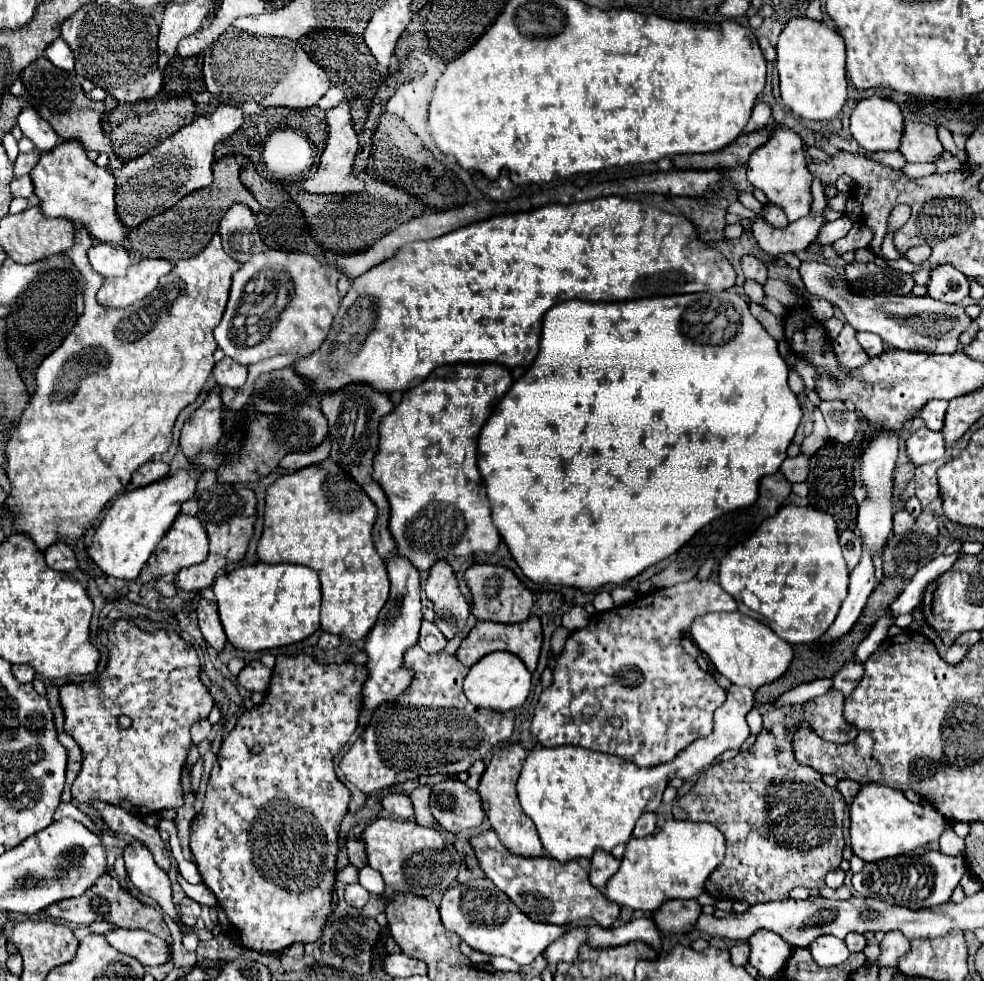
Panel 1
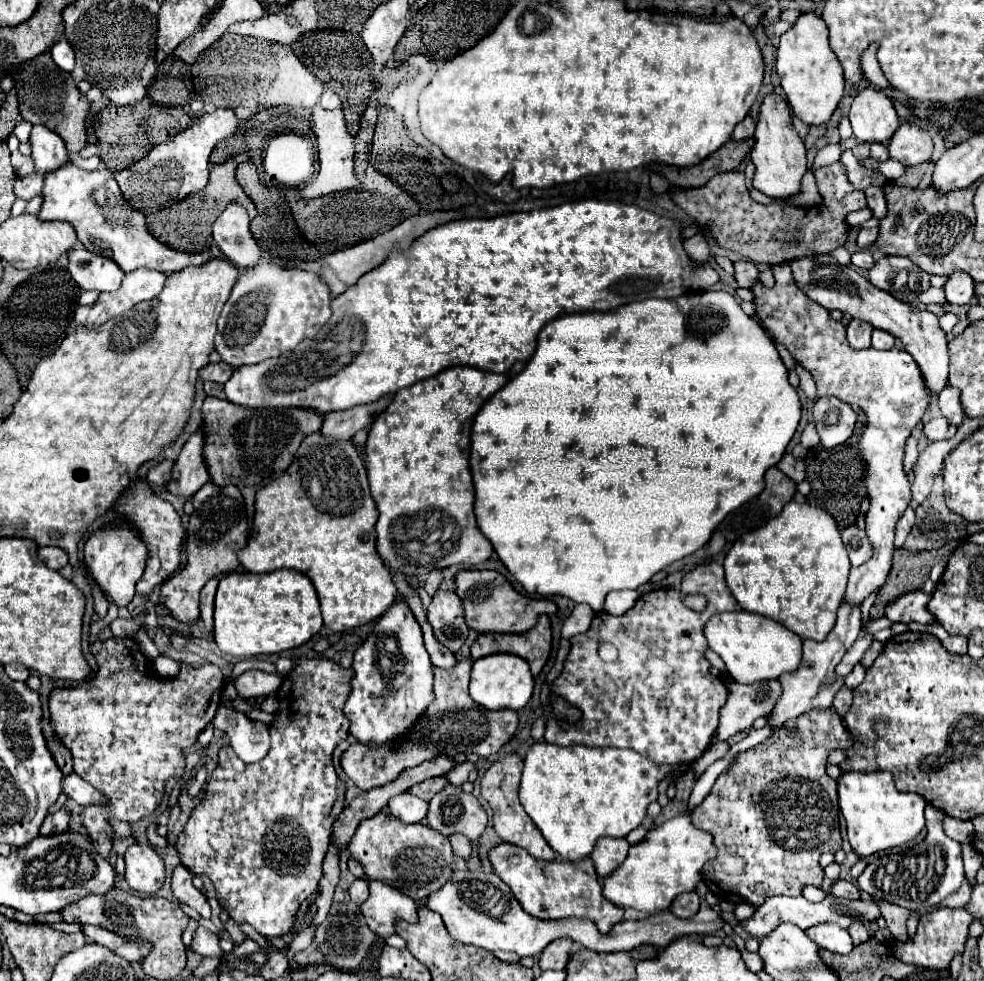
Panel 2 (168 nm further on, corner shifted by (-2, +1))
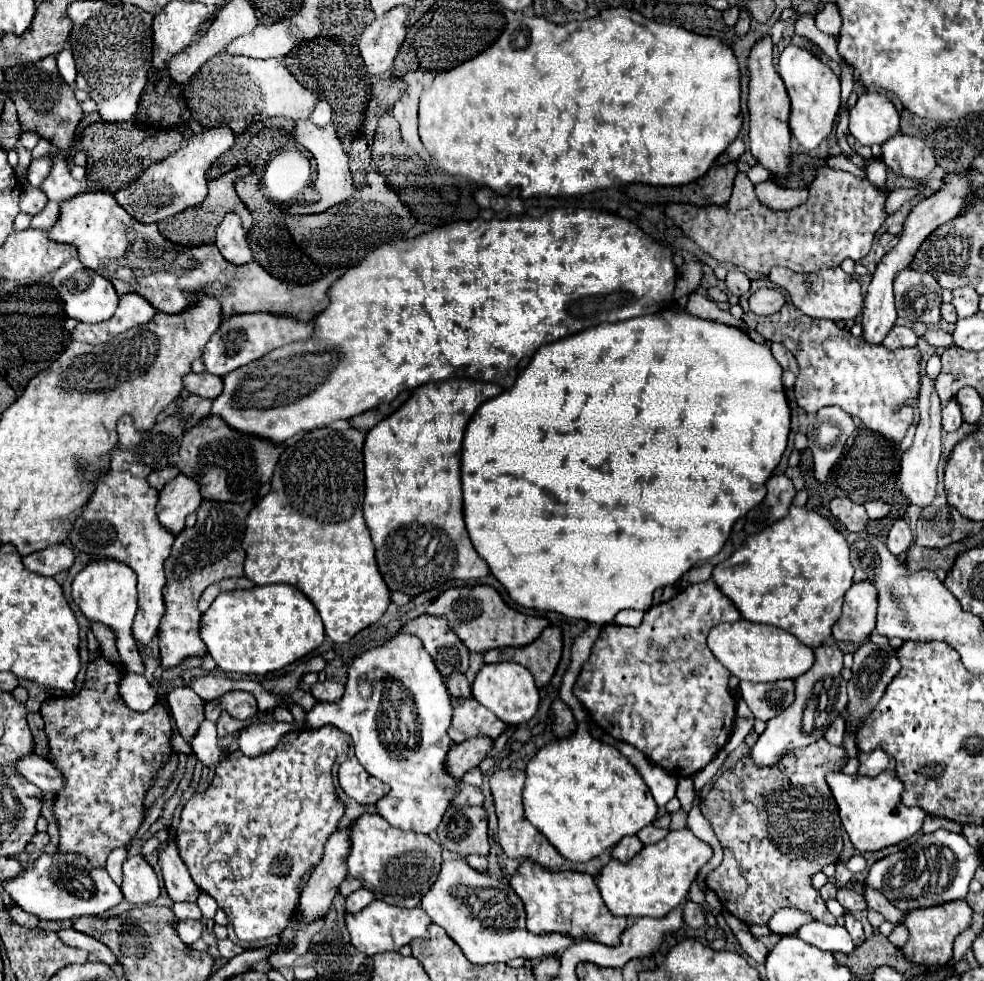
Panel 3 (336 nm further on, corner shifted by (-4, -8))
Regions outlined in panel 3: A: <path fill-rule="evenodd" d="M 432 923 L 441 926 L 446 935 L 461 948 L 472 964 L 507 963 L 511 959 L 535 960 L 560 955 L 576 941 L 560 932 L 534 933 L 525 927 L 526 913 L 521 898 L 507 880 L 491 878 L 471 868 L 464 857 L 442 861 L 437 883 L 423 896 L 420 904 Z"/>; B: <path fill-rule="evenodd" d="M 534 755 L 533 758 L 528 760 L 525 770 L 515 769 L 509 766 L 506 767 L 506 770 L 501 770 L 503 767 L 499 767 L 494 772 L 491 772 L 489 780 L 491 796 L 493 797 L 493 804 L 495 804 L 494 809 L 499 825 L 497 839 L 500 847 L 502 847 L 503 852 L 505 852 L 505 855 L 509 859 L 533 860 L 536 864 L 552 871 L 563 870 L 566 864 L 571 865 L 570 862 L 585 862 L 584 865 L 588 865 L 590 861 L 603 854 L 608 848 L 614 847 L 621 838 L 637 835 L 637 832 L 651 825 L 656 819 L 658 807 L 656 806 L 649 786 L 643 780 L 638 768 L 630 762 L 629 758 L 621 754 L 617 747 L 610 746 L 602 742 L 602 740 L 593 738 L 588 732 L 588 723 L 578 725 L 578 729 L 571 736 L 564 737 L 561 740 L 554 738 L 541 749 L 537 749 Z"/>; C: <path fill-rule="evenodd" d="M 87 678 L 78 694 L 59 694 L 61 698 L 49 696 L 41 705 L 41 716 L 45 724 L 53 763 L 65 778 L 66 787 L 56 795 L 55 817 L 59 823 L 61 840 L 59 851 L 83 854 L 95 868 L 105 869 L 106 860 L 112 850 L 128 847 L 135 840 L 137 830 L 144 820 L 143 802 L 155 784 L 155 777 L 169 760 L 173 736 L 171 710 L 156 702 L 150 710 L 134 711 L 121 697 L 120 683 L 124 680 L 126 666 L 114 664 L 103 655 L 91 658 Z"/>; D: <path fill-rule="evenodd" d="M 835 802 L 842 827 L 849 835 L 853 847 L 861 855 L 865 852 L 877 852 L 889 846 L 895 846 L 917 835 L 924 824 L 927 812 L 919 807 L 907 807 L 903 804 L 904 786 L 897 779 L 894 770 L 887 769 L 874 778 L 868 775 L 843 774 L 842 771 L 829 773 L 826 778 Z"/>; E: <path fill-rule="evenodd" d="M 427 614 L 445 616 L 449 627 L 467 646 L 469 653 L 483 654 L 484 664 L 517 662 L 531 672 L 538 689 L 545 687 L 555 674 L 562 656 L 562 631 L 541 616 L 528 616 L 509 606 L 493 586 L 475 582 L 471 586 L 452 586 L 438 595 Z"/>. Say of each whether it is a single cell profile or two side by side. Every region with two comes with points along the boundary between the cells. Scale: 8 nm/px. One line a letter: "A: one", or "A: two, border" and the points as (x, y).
A: one
B: two, border (524, 770), (525, 779), (521, 792), (524, 815), (567, 863)
C: one
D: one
E: two, border (549, 624), (531, 643), (491, 648), (483, 654)

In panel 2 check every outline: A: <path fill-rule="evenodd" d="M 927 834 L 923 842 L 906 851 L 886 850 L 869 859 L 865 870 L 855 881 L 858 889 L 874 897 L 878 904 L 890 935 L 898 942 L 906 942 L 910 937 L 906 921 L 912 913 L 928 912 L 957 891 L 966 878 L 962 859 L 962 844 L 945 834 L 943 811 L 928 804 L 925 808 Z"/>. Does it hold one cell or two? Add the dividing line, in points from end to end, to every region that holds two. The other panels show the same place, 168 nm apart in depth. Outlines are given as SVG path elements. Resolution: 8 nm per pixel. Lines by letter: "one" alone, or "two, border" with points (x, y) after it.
A: two, border (874, 897), (880, 897), (916, 911)

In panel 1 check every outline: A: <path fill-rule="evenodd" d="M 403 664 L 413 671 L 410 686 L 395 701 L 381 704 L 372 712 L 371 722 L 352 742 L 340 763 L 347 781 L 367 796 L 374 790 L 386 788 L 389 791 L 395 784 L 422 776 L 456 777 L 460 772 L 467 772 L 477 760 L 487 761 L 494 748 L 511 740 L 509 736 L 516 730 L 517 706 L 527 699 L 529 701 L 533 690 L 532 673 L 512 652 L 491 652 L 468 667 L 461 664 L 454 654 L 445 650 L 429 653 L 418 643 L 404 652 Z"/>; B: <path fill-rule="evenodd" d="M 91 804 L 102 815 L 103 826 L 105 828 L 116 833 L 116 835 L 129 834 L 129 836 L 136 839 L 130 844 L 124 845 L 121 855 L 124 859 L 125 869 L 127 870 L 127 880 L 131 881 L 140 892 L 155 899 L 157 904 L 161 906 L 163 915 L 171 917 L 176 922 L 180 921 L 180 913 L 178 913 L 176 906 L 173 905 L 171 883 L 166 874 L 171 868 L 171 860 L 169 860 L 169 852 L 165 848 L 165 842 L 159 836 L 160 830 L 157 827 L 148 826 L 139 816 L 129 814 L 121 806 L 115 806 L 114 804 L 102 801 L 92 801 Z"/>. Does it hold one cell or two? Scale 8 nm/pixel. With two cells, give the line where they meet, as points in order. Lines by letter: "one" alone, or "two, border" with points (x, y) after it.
A: two, border (470, 667), (462, 685), (467, 699), (478, 707), (485, 707), (496, 711), (514, 711)
B: two, border (136, 839), (141, 841), (150, 850), (156, 865), (165, 873)

